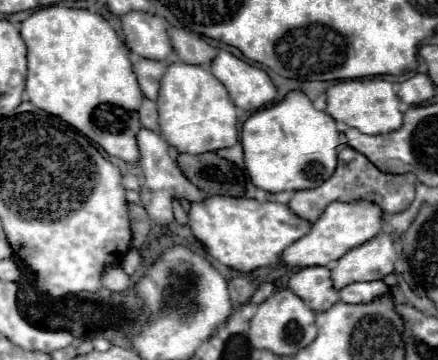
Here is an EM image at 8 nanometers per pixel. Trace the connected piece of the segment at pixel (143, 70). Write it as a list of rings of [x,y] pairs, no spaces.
[[[142,58],[140,62],[134,64],[134,72],[138,76],[140,90],[146,98],[150,98],[150,100],[158,98],[160,80],[162,80],[166,68],[168,68],[168,64],[158,62],[158,60],[146,60],[146,58]]]

